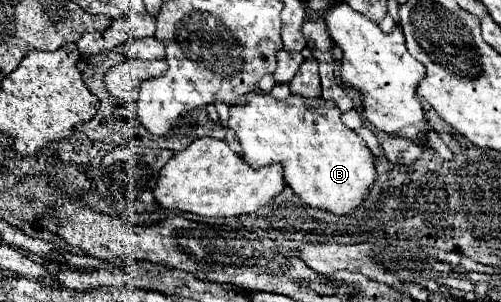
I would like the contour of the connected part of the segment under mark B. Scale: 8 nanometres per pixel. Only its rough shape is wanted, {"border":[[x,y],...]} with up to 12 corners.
{"border":[[256,95],[228,127],[308,207],[354,215],[372,151],[332,101]]}

